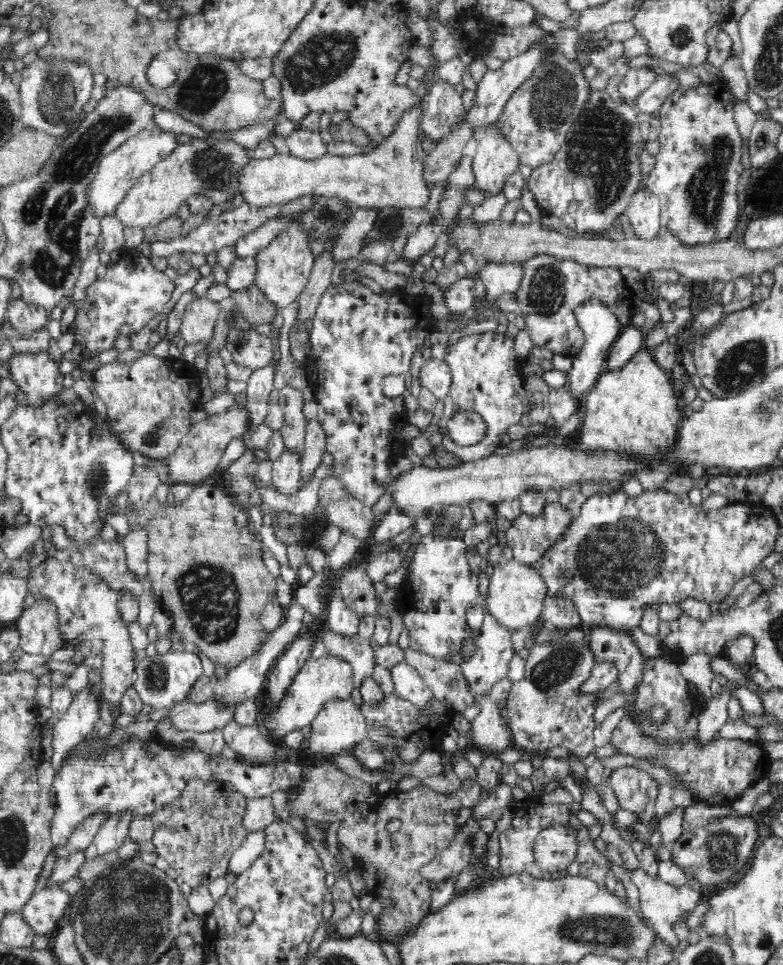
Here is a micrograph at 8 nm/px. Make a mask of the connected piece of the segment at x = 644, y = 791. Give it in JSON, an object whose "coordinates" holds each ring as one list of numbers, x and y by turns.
{"coordinates":[[634,765,616,768,606,782,614,792,618,806,633,812,639,826,648,826,655,813,658,782]]}

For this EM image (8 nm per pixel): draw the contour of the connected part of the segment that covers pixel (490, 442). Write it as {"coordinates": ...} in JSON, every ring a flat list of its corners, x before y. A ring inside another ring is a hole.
{"coordinates":[[486,331,460,338,455,345,447,346,446,363,452,371,452,384,448,396,444,398,444,409,438,421,439,431,443,436,441,449,446,449,460,462,474,462,496,452,501,446,502,434,508,432,510,426,520,425,520,418,525,416,524,407,526,388,522,381,522,372,516,359,512,333],[472,410,486,421,486,434,480,442,472,446,456,444,447,433,447,422,458,411]]}

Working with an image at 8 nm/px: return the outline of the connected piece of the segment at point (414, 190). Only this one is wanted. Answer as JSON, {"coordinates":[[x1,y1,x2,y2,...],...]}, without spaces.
{"coordinates":[[422,110,411,111,404,116,399,124,396,124,396,132,388,137,382,144,370,153,362,153,360,156,331,156,329,154,320,156,315,160,300,159,290,154,276,154,266,160,253,160,249,167,244,170,240,179,240,191,242,198,250,205,257,207,270,206,274,204,288,204,292,200,302,196,339,196,348,199,350,204,356,208,376,209,385,208,393,212,396,208,400,210,424,210,430,202,430,188,424,177,424,153,421,151,419,141,419,126,421,124]]}

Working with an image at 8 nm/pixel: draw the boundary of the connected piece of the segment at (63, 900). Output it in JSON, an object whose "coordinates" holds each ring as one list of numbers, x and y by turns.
{"coordinates":[[58,886,40,888,22,907,21,917,39,935,49,936,58,926,58,920,69,912,70,902,76,897]]}

